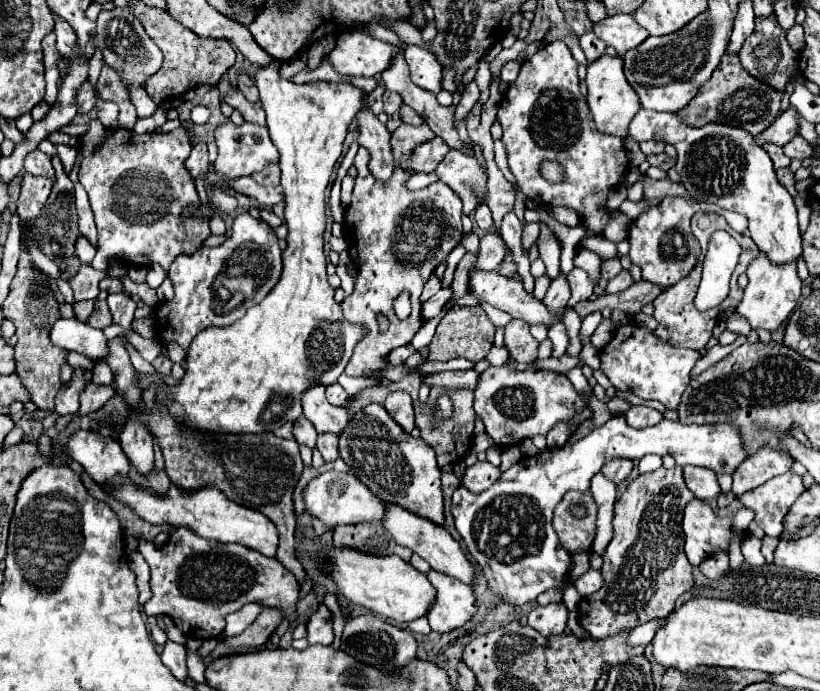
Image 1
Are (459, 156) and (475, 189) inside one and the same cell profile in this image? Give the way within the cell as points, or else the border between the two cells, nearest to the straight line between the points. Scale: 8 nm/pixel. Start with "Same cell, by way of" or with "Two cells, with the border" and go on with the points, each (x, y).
Same cell, by way of (472, 169)

